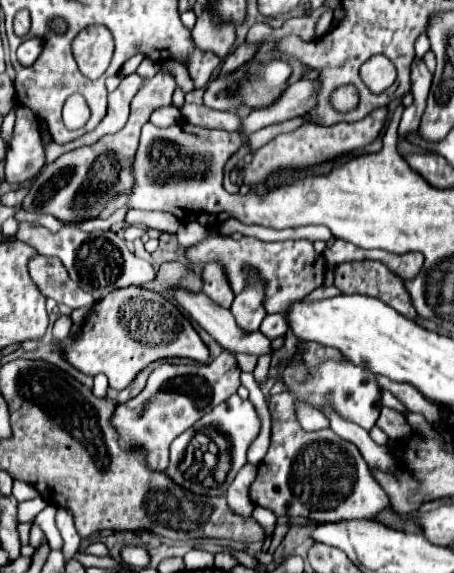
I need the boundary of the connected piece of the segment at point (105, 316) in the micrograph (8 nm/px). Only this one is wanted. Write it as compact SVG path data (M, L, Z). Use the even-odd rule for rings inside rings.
M126 287L112 291L98 303L96 313L82 325L82 333L64 347L64 355L76 369L88 375L104 373L110 387L124 389L140 369L156 359L188 357L206 363L210 349L172 299L148 289Z

